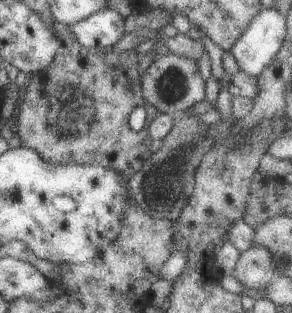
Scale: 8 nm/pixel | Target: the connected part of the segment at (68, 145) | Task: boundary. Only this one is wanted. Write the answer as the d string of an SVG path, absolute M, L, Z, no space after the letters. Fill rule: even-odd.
M52 21L53 34L59 46L53 54L53 60L41 72L35 72L27 77L27 86L23 99L18 106L17 131L21 147L30 147L42 160L54 165L66 164L101 164L117 172L120 180L126 180L135 174L143 160L151 154L149 146L149 123L157 116L158 110L147 104L142 97L140 87L141 71L137 69L138 54L133 49L115 51L108 48L87 48L81 46L69 32L69 25ZM142 106L146 112L144 126L139 131L133 131L127 125L127 118L133 108Z

